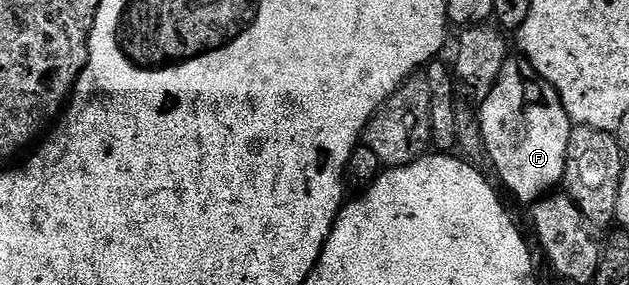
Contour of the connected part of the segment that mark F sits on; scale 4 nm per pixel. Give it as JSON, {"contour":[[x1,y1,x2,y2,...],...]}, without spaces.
{"contour":[[508,57,501,73,497,77,497,85,489,93,489,97,482,100,478,108,477,118,479,128,483,134,483,150,486,158,491,158,495,166,494,178,503,182,502,190,520,199,524,205,536,203,544,195,554,192,562,184,565,165,567,164,567,146,571,136,572,121,565,113,565,105,561,105,561,97,553,85,546,83,529,65,529,61,522,57]]}

